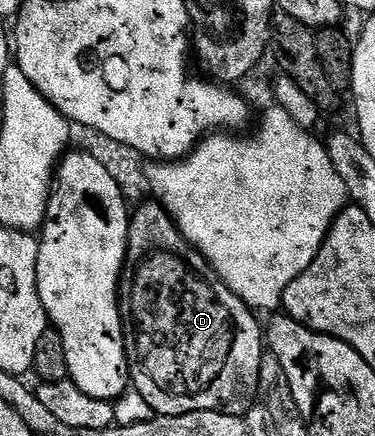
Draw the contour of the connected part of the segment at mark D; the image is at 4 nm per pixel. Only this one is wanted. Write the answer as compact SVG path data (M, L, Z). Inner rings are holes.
M149 200L143 204L139 210L135 209L130 215L130 227L128 228L128 248L126 249L126 264L124 267L124 277L120 283L120 294L126 302L130 305L130 314L128 310L128 322L134 326L138 326L138 347L133 347L132 357L129 359L130 363L130 382L132 383L133 389L137 391L140 396L144 396L144 400L148 402L151 408L154 410L155 415L164 418L175 418L181 414L191 414L192 412L200 412L201 410L215 410L221 414L236 414L239 416L245 415L252 406L255 405L256 399L254 397L258 394L258 389L260 389L260 383L252 376L238 376L236 372L224 372L224 356L228 354L234 354L236 350L236 340L238 336L252 336L250 332L244 332L240 330L240 326L234 326L232 328L232 318L230 318L230 308L224 306L222 298L218 298L220 294L208 294L206 286L204 284L198 284L186 270L184 266L174 258L176 256L176 250L172 250L174 254L160 254L158 248L154 248L154 240L158 238L160 242L158 244L190 244L190 241L184 237L184 235L178 231L178 227L175 226L174 221L171 220L170 214L165 210L162 205L157 202L157 200Z

